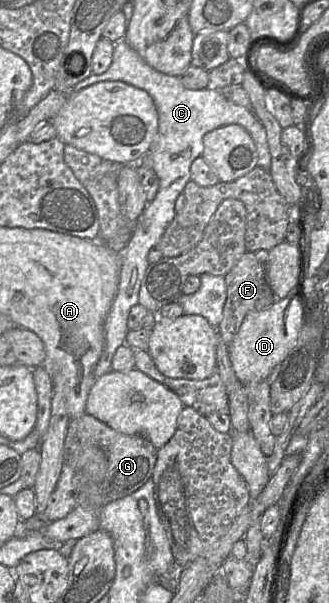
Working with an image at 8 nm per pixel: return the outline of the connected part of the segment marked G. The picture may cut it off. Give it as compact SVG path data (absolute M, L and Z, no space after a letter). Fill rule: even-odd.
M89 414L70 418L63 446L61 474L42 516L47 522L52 522L64 518L78 506L100 510L134 493L152 478L157 451L146 437L116 431ZM88 447L99 447L106 455L107 471L101 481L93 481L84 474L87 466L85 449Z

